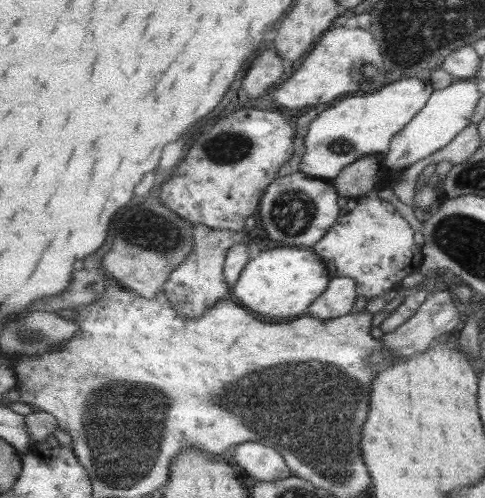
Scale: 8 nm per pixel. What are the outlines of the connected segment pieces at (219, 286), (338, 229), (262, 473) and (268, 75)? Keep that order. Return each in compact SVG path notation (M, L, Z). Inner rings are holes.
M199 224L194 225L193 233L193 253L189 255L183 265L173 271L164 291L173 304L173 309L189 319L201 317L208 309L211 309L215 303L225 300L227 296L227 286L224 282L224 259L227 252L237 243L249 244L251 242L249 231L233 230L213 230L212 227Z
M367 194L347 198L336 221L309 250L323 261L328 279L349 278L355 284L356 296L371 300L397 288L405 276L418 273L423 256L413 242L413 233L410 224L384 196Z
M259 442L240 443L235 447L232 457L234 464L241 466L256 481L275 482L291 475L281 455Z
M265 50L257 58L253 58L251 66L247 68L241 80L241 88L247 94L247 98L258 98L277 84L281 74L283 74L281 59L275 56L273 50Z

